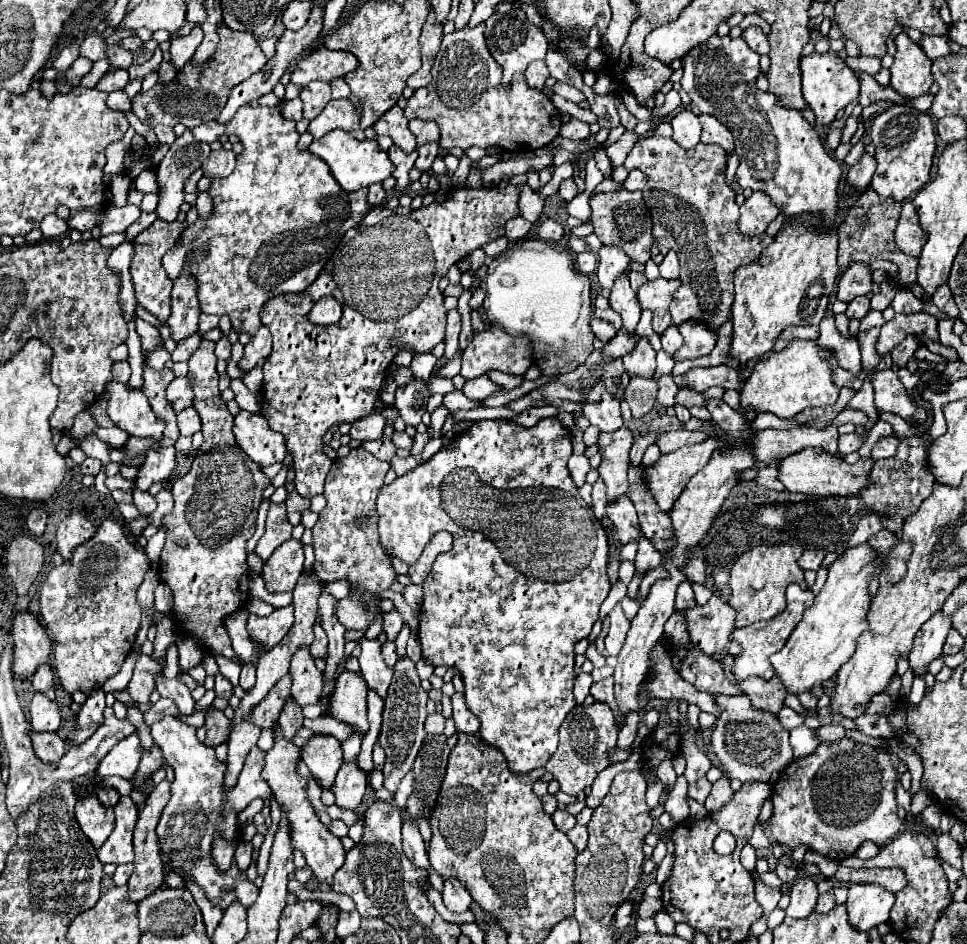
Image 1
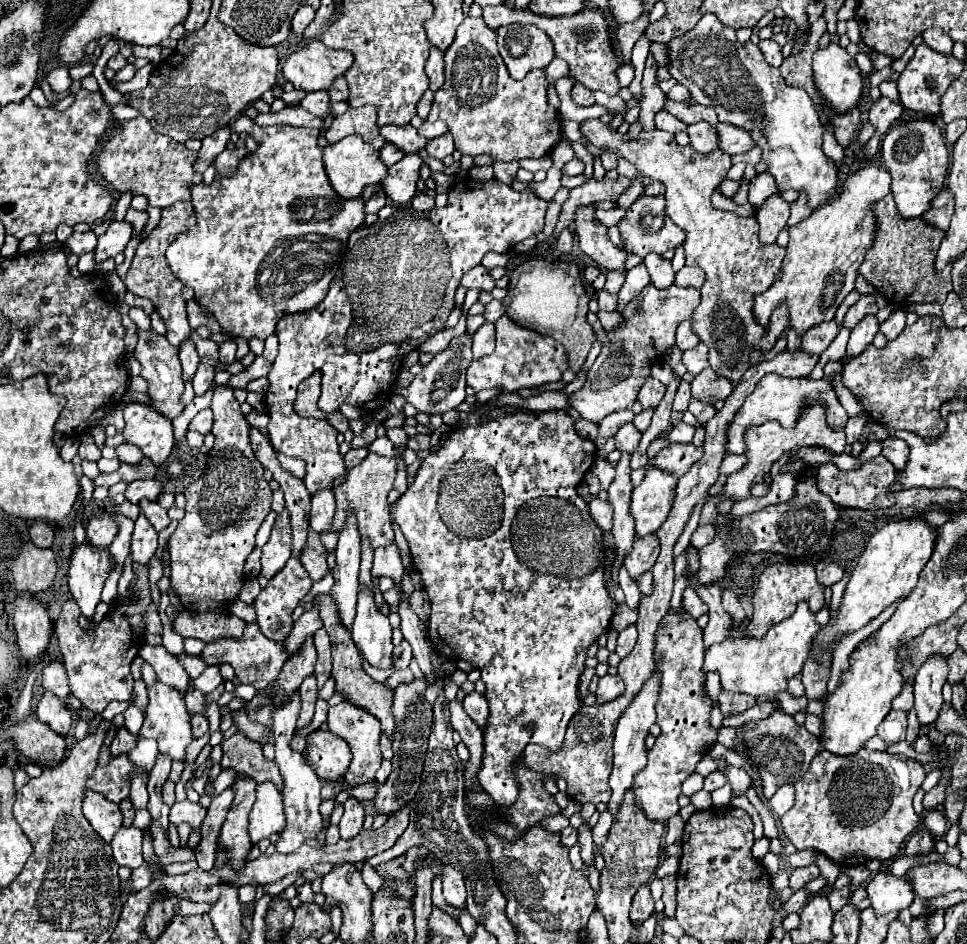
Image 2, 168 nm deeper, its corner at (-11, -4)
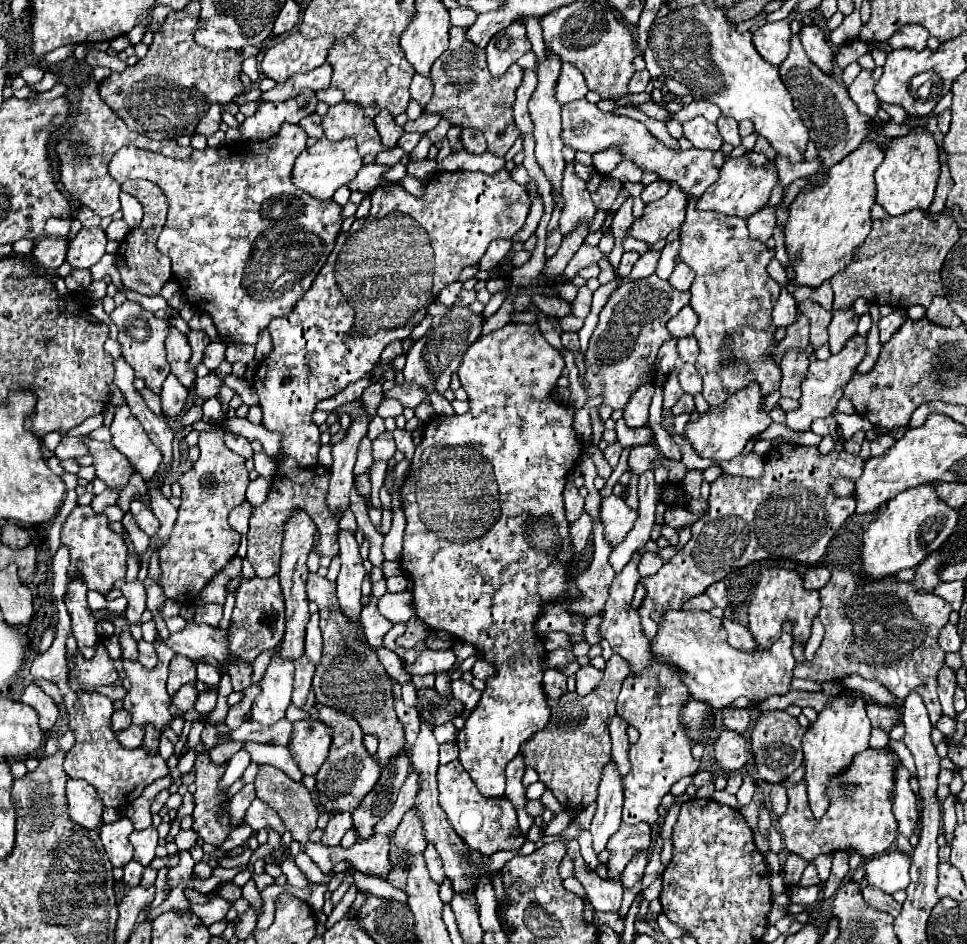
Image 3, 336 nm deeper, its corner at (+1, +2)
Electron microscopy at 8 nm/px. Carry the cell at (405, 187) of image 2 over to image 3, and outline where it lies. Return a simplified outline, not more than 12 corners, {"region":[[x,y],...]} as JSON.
{"region":[[363,165],[347,183],[351,191],[369,193],[389,167]]}

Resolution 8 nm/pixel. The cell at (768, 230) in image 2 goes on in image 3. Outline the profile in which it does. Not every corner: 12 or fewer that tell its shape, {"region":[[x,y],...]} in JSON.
{"region":[[771,207],[759,209],[747,219],[749,235],[767,241],[775,229]]}

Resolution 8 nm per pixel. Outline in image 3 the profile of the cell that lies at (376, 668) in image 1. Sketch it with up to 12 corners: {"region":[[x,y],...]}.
{"region":[[339,531],[337,597],[349,621],[359,621],[361,565],[353,531]]}

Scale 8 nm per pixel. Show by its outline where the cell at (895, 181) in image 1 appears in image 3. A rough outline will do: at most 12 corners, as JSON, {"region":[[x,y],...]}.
{"region":[[925,129],[893,139],[875,171],[889,215],[927,211],[939,177]]}

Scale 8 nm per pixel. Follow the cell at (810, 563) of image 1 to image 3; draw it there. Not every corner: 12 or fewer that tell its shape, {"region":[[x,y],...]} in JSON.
{"region":[[821,565],[803,573],[805,589],[819,591],[831,577]]}

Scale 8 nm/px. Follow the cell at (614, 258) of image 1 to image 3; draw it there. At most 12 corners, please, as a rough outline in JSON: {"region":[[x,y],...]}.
{"region":[[573,163],[565,165],[565,201],[559,231],[571,233],[581,219],[595,217],[595,205]]}

